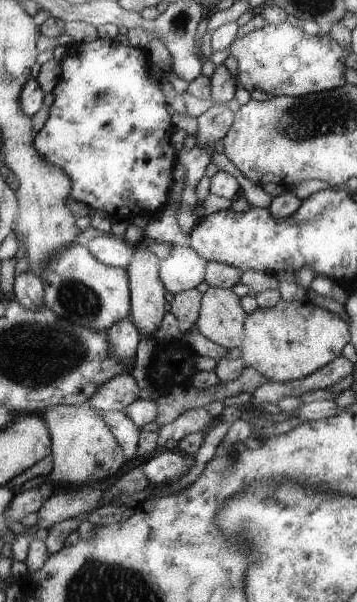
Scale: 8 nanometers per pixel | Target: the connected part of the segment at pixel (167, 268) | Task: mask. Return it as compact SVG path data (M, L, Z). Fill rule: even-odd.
M172 247L170 257L160 259L158 271L165 289L178 295L195 289L204 281L208 263L210 261L192 247Z

